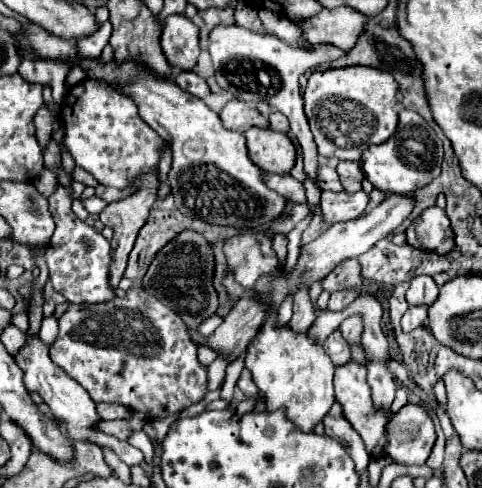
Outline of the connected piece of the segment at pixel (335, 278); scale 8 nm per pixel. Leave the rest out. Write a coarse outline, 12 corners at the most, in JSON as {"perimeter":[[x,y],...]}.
{"perimeter":[[342,261],[322,281],[326,291],[362,287],[360,263]]}

